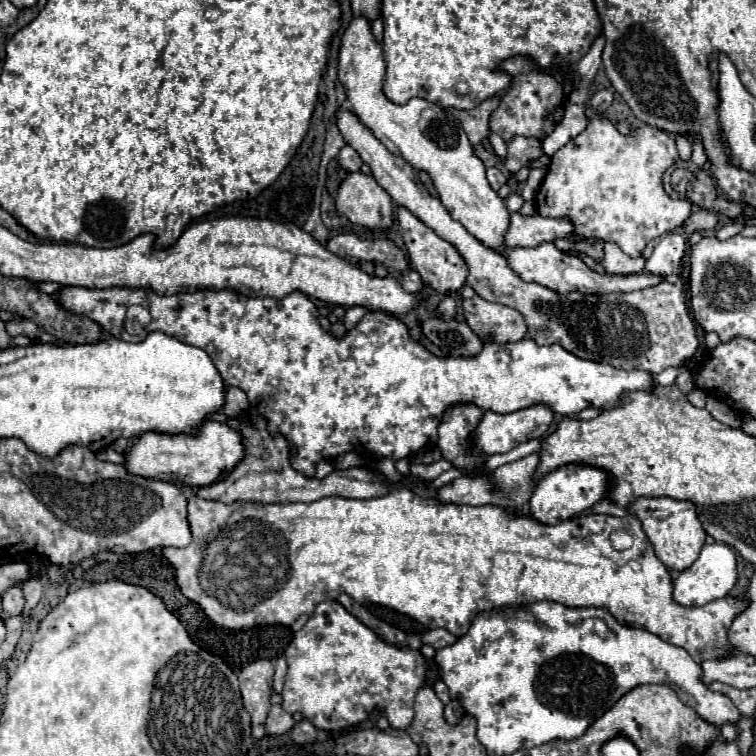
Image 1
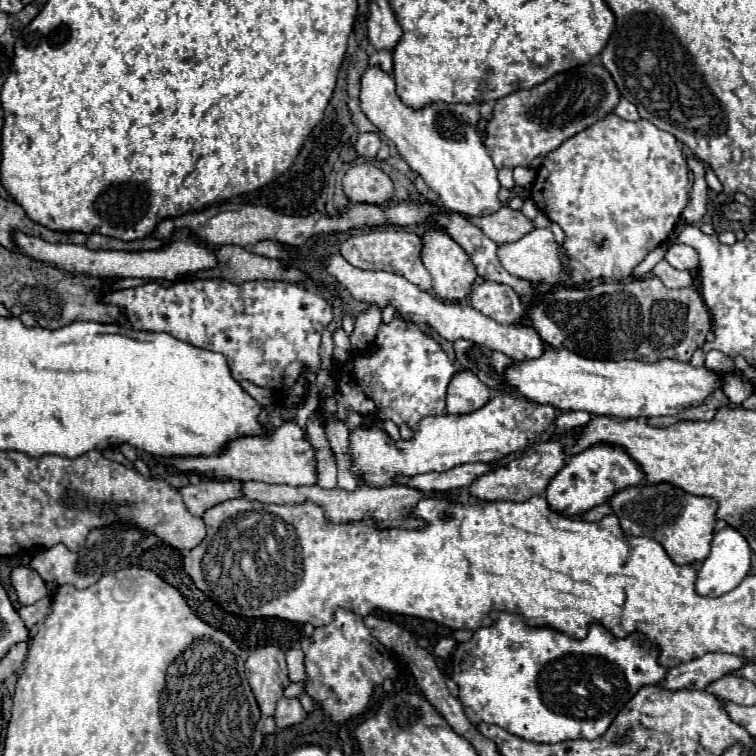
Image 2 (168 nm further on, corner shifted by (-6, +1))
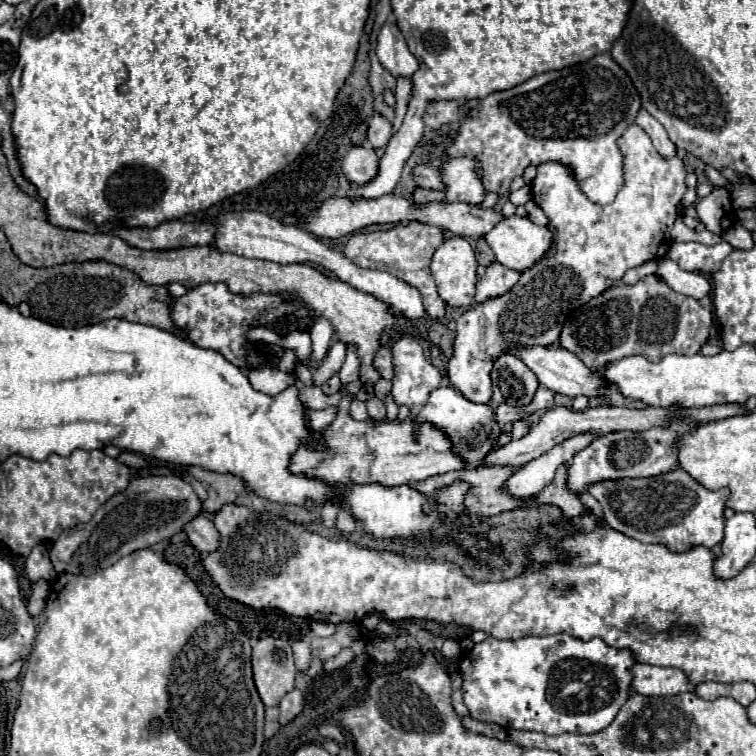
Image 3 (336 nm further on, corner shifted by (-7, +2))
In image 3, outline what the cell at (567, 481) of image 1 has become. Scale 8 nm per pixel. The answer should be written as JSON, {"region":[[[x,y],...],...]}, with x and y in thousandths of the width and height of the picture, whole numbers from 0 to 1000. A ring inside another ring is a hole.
{"region":[[[860,566],[852,571],[810,571],[794,579],[786,579],[772,595],[767,595],[757,614],[751,616],[749,643],[759,653],[772,653],[778,643],[802,635],[820,632],[849,632],[849,630],[870,630],[884,622],[897,619],[894,590],[897,574],[886,566]]]}

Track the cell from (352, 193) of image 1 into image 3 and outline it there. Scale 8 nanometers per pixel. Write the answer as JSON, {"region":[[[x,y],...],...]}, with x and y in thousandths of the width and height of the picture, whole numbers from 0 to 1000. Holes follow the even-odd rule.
{"region":[[[468,193],[463,201],[455,206],[452,214],[452,228],[458,238],[468,246],[481,246],[481,241],[489,241],[497,233],[500,225],[500,204],[492,196],[481,193]]]}

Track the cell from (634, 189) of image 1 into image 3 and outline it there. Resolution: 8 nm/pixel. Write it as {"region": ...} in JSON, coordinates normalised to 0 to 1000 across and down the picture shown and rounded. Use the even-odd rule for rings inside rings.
{"region":[[[841,164],[831,167],[815,185],[815,193],[820,193],[825,204],[825,246],[815,265],[802,272],[786,270],[770,257],[751,220],[741,214],[720,214],[712,220],[704,241],[704,265],[720,278],[728,299],[735,304],[735,336],[728,347],[714,347],[696,357],[672,389],[630,402],[606,421],[601,471],[590,489],[595,511],[608,516],[622,532],[640,534],[648,529],[651,476],[672,458],[728,458],[738,452],[743,429],[735,429],[735,415],[754,413],[796,389],[820,370],[828,357],[884,336],[889,323],[886,307],[907,254],[907,220],[897,206],[873,206],[860,180]]]}

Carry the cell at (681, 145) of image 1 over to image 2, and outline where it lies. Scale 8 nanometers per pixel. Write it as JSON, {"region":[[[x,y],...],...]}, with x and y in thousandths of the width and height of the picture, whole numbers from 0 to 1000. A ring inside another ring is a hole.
{"region":[[[911,208],[911,224],[917,226],[919,237],[914,242],[911,269],[906,271],[898,295],[922,295],[935,279],[935,242],[933,242],[933,221],[919,208]]]}

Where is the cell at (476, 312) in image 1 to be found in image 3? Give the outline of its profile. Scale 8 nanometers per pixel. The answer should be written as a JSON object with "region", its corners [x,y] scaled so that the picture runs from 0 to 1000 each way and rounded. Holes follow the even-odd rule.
{"region":[[[659,347],[648,349],[643,354],[643,362],[630,376],[627,397],[632,402],[638,402],[638,399],[643,399],[648,394],[659,394],[661,389],[669,389],[685,373],[685,368],[688,368],[688,360],[675,357],[675,354],[664,352],[664,349],[659,349]]]}

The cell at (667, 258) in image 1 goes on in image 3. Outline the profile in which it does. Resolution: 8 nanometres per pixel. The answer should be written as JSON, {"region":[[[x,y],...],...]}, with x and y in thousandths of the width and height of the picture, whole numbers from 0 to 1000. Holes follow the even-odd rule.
{"region":[[[902,320],[902,323],[889,323],[884,339],[902,357],[942,362],[952,354],[952,347],[966,333],[971,333],[971,328],[963,320],[952,320],[947,325],[931,325],[923,320]]]}

